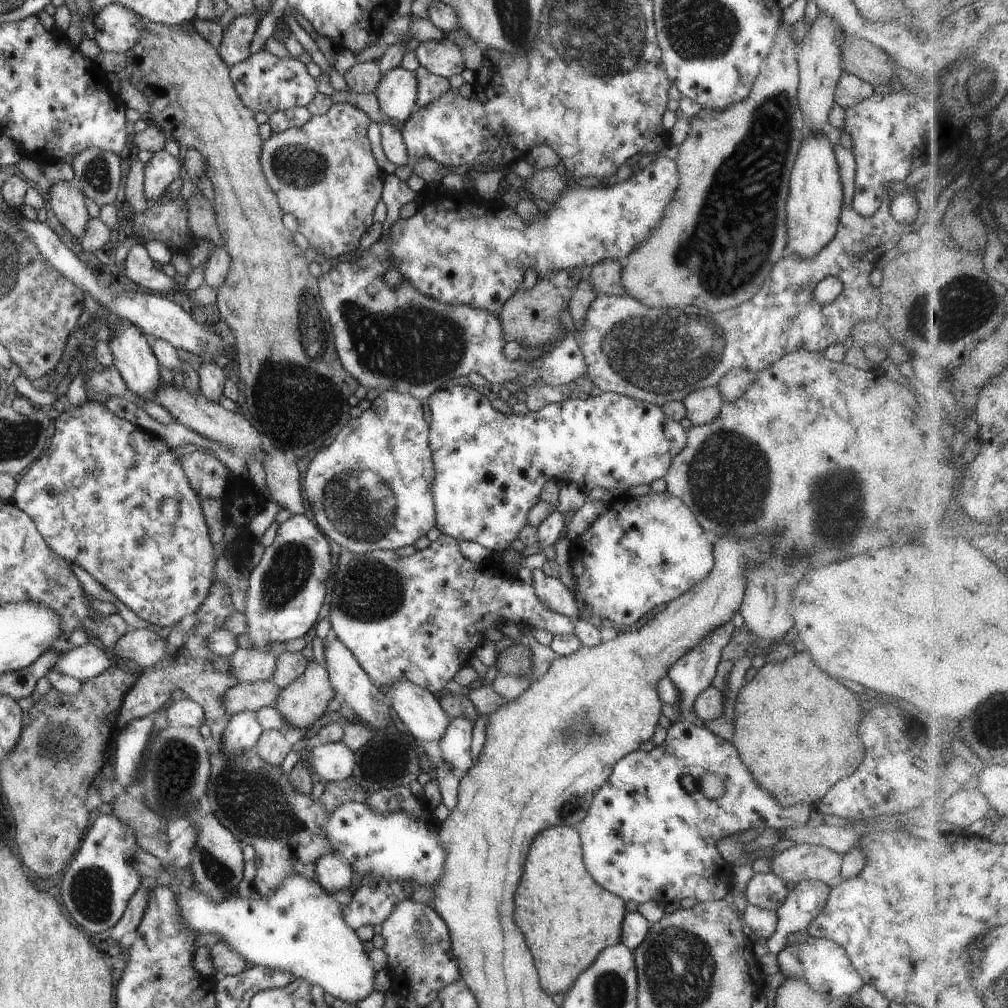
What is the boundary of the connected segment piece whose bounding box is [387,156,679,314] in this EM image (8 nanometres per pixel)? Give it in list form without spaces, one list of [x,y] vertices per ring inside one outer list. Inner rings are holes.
[[[658,156],[642,170],[613,186],[607,186],[606,182],[594,187],[571,188],[566,185],[563,192],[559,192],[559,196],[551,202],[549,212],[541,212],[537,218],[527,222],[523,222],[515,209],[511,210],[501,203],[486,203],[469,190],[450,191],[444,188],[417,205],[411,217],[399,217],[390,224],[387,229],[387,260],[402,276],[402,280],[409,282],[413,290],[419,290],[423,296],[431,296],[443,304],[469,305],[497,314],[500,306],[521,284],[525,270],[533,270],[538,279],[563,268],[591,267],[601,260],[624,261],[627,254],[659,226],[663,208],[671,202],[677,184],[679,176],[675,161]]]

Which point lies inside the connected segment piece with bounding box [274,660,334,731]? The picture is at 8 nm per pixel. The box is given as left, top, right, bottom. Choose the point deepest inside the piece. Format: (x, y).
(301, 702)

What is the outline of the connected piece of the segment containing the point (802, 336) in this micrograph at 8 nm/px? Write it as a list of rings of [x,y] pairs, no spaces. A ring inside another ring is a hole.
[[[839,144],[832,146],[842,186],[842,209],[836,233],[813,258],[799,258],[784,254],[763,280],[763,286],[745,302],[737,306],[709,313],[695,306],[677,308],[649,308],[625,294],[619,296],[596,296],[589,304],[581,326],[573,333],[583,355],[588,378],[603,392],[617,393],[629,398],[661,406],[666,401],[681,401],[694,390],[717,385],[719,379],[731,368],[759,372],[775,362],[780,356],[795,350],[821,353],[830,344],[841,343],[859,320],[878,318],[879,290],[869,282],[869,274],[885,248],[895,247],[903,234],[922,232],[925,221],[923,201],[917,211],[917,220],[909,226],[899,224],[889,214],[891,197],[885,195],[879,208],[870,217],[862,217],[853,210],[851,201],[854,192],[855,161],[853,153]],[[827,276],[835,276],[842,282],[842,290],[829,304],[812,302],[811,292],[817,282]]]

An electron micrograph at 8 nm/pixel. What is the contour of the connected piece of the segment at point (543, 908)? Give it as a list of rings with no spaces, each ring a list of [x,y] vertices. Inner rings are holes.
[[[548,826],[535,834],[513,894],[513,922],[523,934],[540,987],[547,994],[567,992],[575,978],[597,958],[600,950],[619,943],[620,926],[626,913],[624,903],[622,898],[602,889],[585,870],[580,838],[574,827]]]

